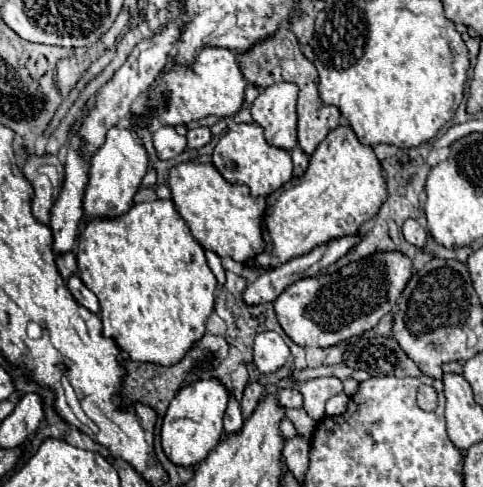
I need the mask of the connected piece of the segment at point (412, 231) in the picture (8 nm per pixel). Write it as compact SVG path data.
M408 219L402 227L404 231L404 237L408 243L412 243L414 247L420 247L424 249L426 247L426 241L428 241L428 231L416 221L416 219Z

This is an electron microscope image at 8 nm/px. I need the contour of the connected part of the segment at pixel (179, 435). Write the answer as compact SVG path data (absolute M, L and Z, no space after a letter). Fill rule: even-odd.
M202 377L184 385L168 405L162 423L162 449L174 465L192 467L206 459L206 455L222 439L222 417L228 405L228 389L220 379Z

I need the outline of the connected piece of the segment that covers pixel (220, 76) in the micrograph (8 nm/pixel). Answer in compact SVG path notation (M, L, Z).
M202 47L192 65L168 65L150 85L146 107L162 125L184 125L188 129L214 125L220 117L232 117L244 105L246 81L238 69L234 53L224 47Z

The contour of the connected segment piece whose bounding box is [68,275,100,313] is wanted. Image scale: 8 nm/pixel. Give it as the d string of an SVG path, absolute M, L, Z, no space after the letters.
M72 275L72 277L68 279L68 289L70 289L70 293L74 295L74 299L76 299L80 305L84 305L86 309L90 309L92 313L98 313L98 311L100 311L100 309L98 309L98 299L96 299L94 293L80 281L78 275Z

